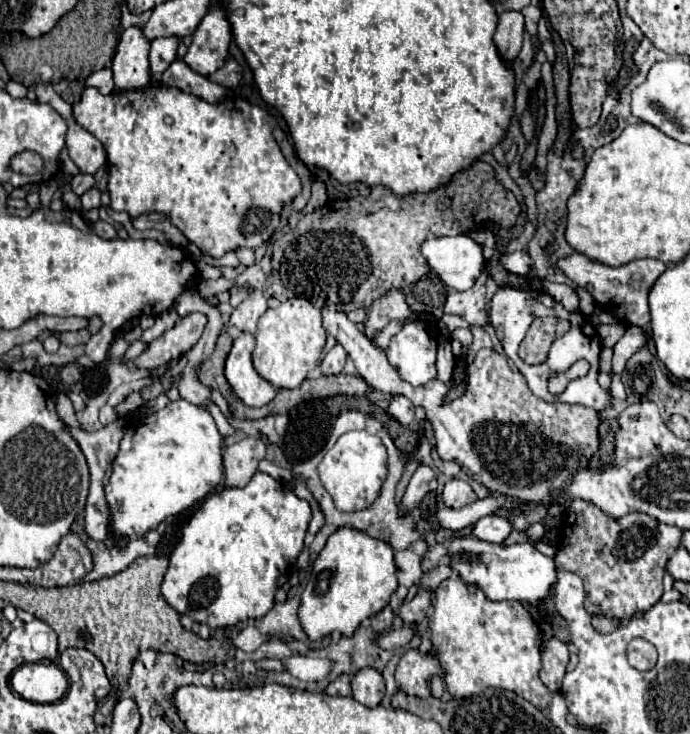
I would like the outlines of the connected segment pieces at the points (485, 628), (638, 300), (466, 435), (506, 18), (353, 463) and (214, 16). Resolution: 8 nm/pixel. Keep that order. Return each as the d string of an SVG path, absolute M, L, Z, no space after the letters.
M451 576L435 590L435 606L433 614L429 618L431 628L431 642L433 650L439 654L439 660L443 664L443 670L447 672L443 676L445 686L453 698L467 698L473 694L479 694L485 688L503 688L509 692L515 692L519 696L525 696L533 706L539 710L547 708L551 702L551 692L543 682L539 680L541 670L541 654L539 654L539 634L537 624L531 620L529 612L523 608L521 602L485 602L485 596L481 590L473 590L473 586L465 586L461 578Z
M573 252L565 258L557 260L557 268L569 278L573 280L577 286L585 288L597 302L597 306L609 314L613 314L619 322L631 324L631 326L647 326L649 324L649 308L647 308L647 294L651 290L651 286L655 284L655 280L659 278L659 274L667 268L661 260L653 260L653 258L641 258L641 260L633 260L625 266L619 268L611 268L611 266L603 266L597 262L591 262L589 258L585 258L579 252Z
M323 308L323 326L347 350L357 372L369 386L387 394L401 394L415 406L423 406L427 420L435 428L439 456L443 460L455 460L467 476L491 492L517 496L525 502L547 502L561 492L561 486L569 482L577 470L587 468L589 458L597 452L597 426L601 422L597 412L579 404L545 402L535 396L523 374L513 372L507 358L495 350L483 348L477 352L469 364L467 392L443 404L447 392L443 382L435 378L419 388L409 386L387 362L385 352L367 340L347 314Z
M503 12L499 16L493 42L503 62L513 64L513 60L519 56L521 42L523 42L523 30L525 30L525 24L523 24L521 12Z
M357 430L343 434L319 464L319 478L323 486L333 496L335 506L343 512L363 510L365 506L369 506L369 502L377 498L385 474L387 474L385 446L377 436L371 436L367 432L357 432Z
M211 4L207 16L197 26L193 42L183 60L193 72L209 76L225 64L229 44L231 28L225 20L225 10L219 4Z

